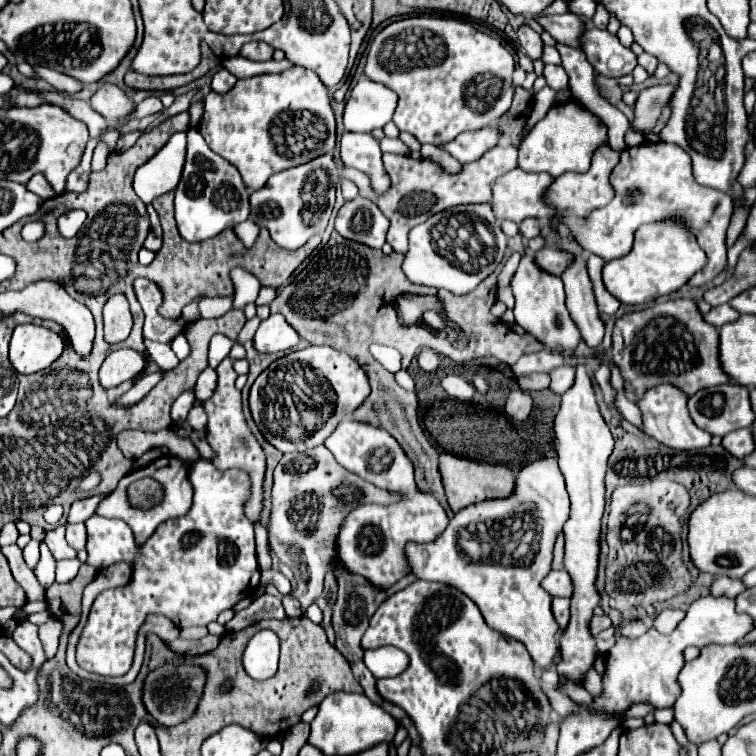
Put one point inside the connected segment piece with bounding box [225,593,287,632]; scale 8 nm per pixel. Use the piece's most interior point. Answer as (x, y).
(266, 606)

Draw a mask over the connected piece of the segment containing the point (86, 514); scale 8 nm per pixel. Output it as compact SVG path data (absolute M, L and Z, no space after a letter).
M100 494L87 499L79 499L75 501L71 506L67 522L85 522L88 518L95 514L95 510L99 502L106 496L107 495Z

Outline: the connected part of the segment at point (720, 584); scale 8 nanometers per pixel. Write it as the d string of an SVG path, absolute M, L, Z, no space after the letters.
M727 576L717 578L711 586L713 596L729 596L729 598L735 598L745 590L747 590L747 586L743 584L743 580L733 580L733 578L727 578Z

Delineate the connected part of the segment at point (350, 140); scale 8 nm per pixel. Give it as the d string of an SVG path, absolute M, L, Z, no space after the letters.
M343 132L341 136L341 160L345 166L357 168L373 178L373 188L385 192L389 180L381 164L379 142L365 132Z

